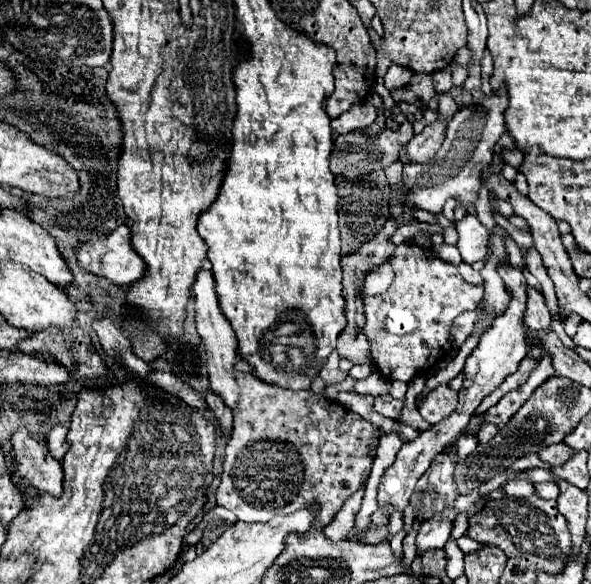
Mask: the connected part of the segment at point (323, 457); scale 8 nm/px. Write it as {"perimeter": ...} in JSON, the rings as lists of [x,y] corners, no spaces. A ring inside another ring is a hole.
{"perimeter":[[[200,271],[196,275],[196,283],[192,285],[192,293],[196,297],[196,327],[208,353],[210,389],[220,395],[234,413],[234,429],[226,445],[222,483],[214,495],[216,505],[230,509],[240,521],[266,523],[276,515],[288,515],[310,505],[310,501],[318,501],[320,509],[314,529],[324,529],[342,509],[342,503],[362,485],[364,475],[370,473],[372,459],[376,455],[376,443],[372,443],[372,439],[378,437],[378,429],[358,413],[318,393],[290,391],[280,385],[266,385],[264,381],[258,381],[256,375],[238,371],[234,367],[234,363],[240,359],[236,333],[220,311],[214,287],[212,271]]]}

